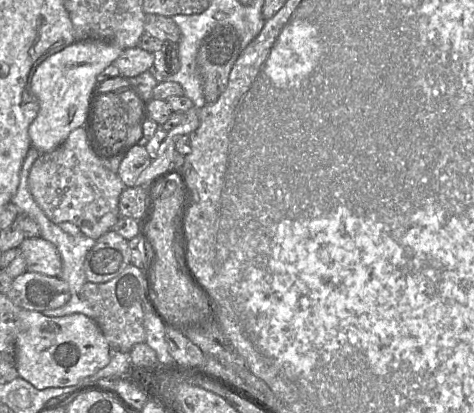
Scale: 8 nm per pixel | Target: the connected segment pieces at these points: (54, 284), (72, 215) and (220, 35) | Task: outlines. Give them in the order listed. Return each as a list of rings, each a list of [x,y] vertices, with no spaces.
[[[30,271],[14,278],[6,295],[16,306],[38,312],[59,308],[71,297],[68,283],[60,277]]]
[[[84,126],[74,129],[57,148],[39,156],[30,170],[28,186],[33,199],[50,221],[55,224],[71,222],[78,226],[84,235],[95,240],[112,230],[121,218],[118,209],[119,197],[127,188],[119,175],[107,169],[96,156],[90,144],[90,134],[88,135]]]
[[[220,26],[206,36],[198,49],[197,68],[205,102],[214,103],[225,90],[241,45],[232,26]]]

